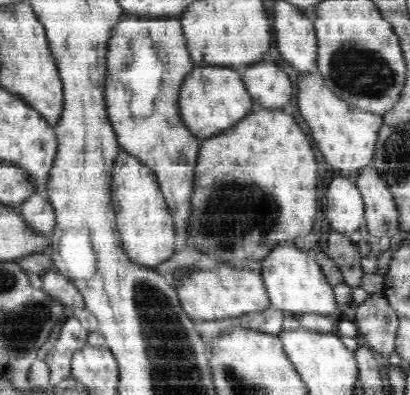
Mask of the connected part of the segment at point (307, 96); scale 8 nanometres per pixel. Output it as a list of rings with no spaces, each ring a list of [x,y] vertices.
[[[316,70],[298,77],[297,99],[300,115],[308,123],[312,137],[316,139],[316,145],[322,155],[326,157],[328,165],[336,167],[338,173],[342,173],[342,175],[346,175],[346,173],[356,175],[360,169],[372,164],[380,127],[384,125],[381,115],[351,108],[348,102],[332,92]]]

